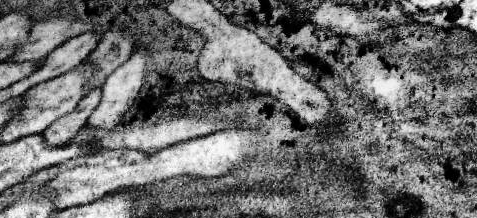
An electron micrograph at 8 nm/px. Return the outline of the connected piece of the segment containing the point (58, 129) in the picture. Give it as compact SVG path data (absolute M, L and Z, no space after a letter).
M95 88L85 96L85 100L81 100L81 104L77 104L77 108L69 116L55 120L43 132L45 144L49 144L49 148L59 148L61 144L69 144L69 140L73 140L73 136L77 136L77 132L87 124L87 118L97 108L99 100L101 100L101 88Z

